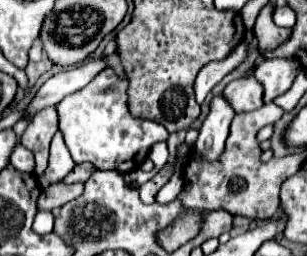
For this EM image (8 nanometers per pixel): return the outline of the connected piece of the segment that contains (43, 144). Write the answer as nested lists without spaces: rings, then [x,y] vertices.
[[[49,107],[31,119],[27,131],[21,137],[21,143],[35,155],[37,175],[45,171],[47,157],[49,157],[49,143],[55,133],[57,133],[57,113],[55,113],[55,107]]]

